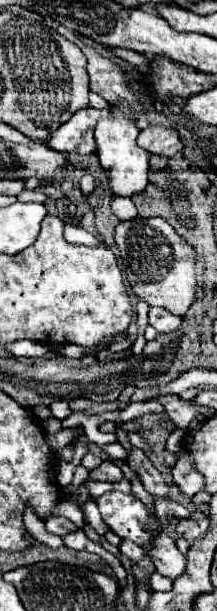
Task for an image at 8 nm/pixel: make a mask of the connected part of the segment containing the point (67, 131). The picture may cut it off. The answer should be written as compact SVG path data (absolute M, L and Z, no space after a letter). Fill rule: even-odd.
M81 109L77 111L67 123L63 123L57 131L51 133L47 145L53 147L55 151L61 153L95 153L97 151L97 143L93 137L95 125L99 119L103 119L105 115L109 115L109 109Z

